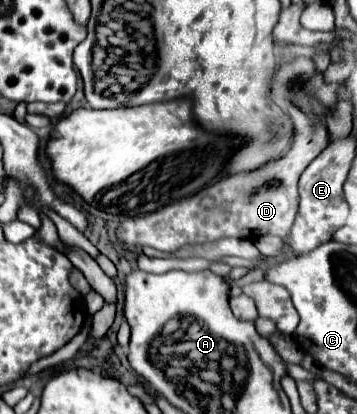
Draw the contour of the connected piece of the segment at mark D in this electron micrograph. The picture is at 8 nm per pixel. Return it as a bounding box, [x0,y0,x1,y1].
[115,106,329,254]

